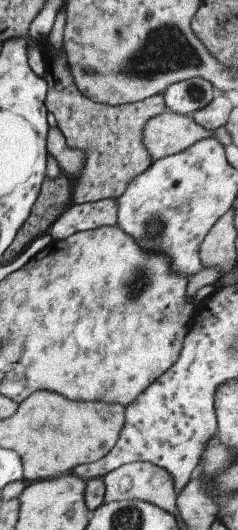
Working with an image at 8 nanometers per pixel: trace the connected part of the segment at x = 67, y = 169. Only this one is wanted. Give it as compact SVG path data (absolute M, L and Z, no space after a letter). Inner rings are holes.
M52 126L48 130L46 148L48 148L48 153L56 159L62 172L70 179L78 178L78 174L82 174L86 166L86 154L80 148L70 148L66 144L66 138L57 127Z

